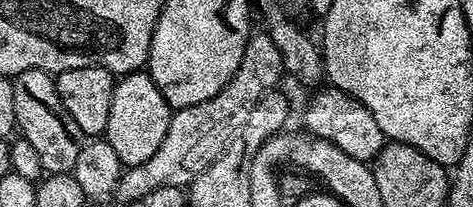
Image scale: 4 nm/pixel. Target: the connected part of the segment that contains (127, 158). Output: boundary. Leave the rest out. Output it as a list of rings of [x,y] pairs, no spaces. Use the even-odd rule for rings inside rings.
[[[147,72],[125,73],[113,84],[106,140],[114,147],[124,167],[146,163],[146,159],[150,159],[150,155],[162,147],[162,139],[166,139],[166,127],[170,127],[173,112],[172,106],[166,103],[162,91],[158,91],[154,79]]]

